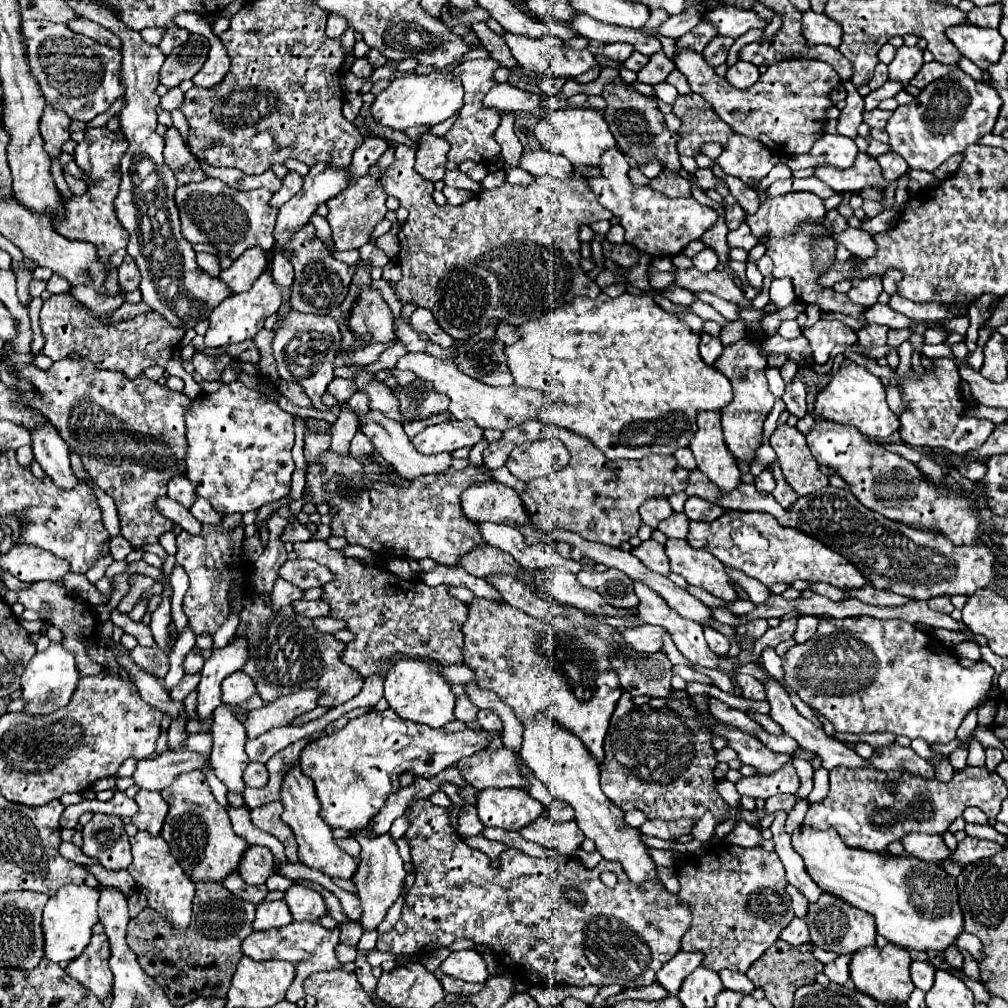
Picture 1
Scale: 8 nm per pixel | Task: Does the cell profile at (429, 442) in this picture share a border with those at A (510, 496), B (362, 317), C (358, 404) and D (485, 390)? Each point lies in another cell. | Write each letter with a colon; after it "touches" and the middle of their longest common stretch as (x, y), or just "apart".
A: apart
B: apart
C: apart
D: touches (471, 420)

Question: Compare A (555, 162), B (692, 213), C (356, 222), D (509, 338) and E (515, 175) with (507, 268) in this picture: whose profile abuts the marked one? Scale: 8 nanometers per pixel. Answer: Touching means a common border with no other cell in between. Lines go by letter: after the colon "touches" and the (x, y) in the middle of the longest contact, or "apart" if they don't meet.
A: touches (557, 178)
B: touches (597, 199)
C: touches (385, 170)
D: touches (507, 324)
E: touches (520, 184)

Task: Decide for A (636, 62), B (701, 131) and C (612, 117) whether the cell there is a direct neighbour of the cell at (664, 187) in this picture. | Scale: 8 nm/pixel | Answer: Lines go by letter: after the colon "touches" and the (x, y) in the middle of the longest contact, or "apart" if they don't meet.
A: apart
B: apart
C: touches (671, 171)

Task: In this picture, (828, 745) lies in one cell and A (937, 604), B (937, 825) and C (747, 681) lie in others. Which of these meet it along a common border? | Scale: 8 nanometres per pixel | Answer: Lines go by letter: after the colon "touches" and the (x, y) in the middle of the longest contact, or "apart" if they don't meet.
A: apart
B: touches (851, 767)
C: touches (764, 691)

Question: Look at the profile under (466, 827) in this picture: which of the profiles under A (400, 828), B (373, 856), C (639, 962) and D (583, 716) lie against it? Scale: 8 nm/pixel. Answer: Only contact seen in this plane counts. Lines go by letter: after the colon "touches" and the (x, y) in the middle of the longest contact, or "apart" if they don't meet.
A: apart
B: apart
C: touches (459, 834)
D: apart

